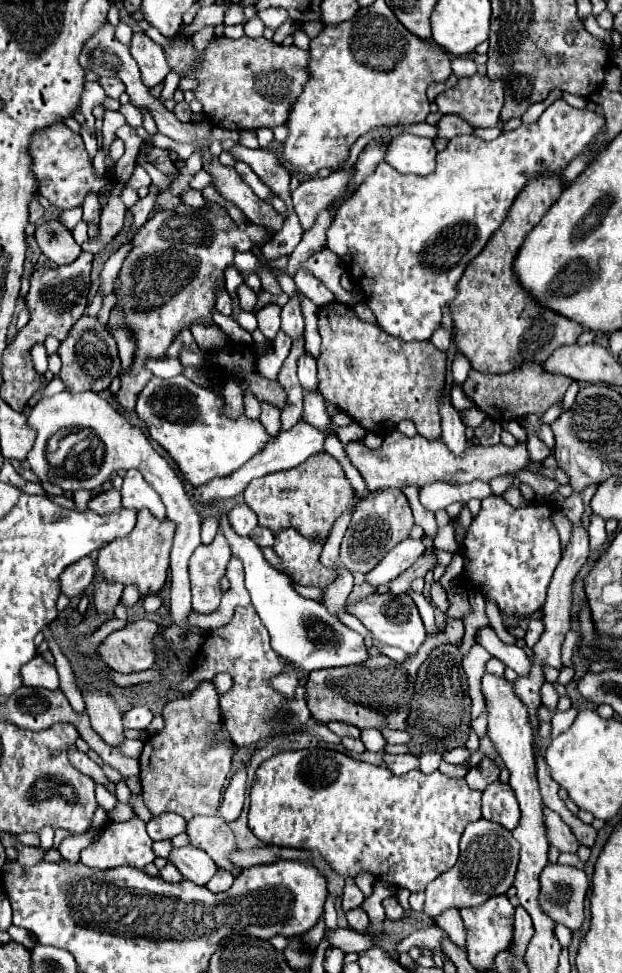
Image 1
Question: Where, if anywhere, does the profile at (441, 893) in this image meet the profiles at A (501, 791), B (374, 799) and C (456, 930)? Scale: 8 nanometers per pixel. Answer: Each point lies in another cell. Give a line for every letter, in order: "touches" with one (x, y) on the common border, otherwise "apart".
A: touches (497, 823)
B: touches (458, 853)
C: touches (446, 910)

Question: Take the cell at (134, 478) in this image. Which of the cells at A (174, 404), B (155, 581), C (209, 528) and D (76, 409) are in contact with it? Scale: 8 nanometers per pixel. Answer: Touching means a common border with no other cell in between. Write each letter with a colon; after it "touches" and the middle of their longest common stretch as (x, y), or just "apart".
A: apart
B: touches (152, 513)
C: apart
D: touches (152, 486)

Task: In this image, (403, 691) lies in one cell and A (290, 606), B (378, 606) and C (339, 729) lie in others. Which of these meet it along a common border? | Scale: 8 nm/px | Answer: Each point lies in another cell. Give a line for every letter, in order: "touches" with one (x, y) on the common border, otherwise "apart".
A: touches (342, 666)
B: touches (419, 646)
C: touches (347, 723)

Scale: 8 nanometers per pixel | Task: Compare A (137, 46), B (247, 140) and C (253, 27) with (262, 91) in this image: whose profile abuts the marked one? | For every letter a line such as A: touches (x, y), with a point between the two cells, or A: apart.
A: touches (166, 58)
B: touches (247, 129)
C: touches (253, 37)

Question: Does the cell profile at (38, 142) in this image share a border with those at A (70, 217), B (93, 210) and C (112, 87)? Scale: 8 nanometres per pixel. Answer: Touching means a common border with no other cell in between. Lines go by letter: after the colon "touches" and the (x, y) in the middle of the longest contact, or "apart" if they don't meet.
A: touches (71, 208)
B: touches (88, 194)
C: apart

